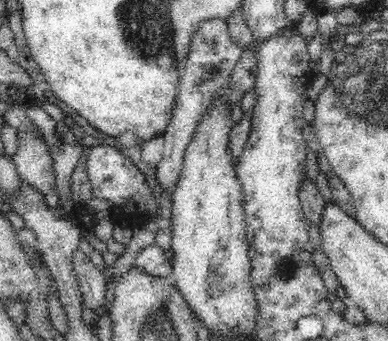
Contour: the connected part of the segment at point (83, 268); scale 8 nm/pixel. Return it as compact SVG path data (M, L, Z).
M76 249L72 254L72 265L79 279L85 306L88 309L99 310L104 305L106 293L106 278L90 260L90 255L82 249Z

